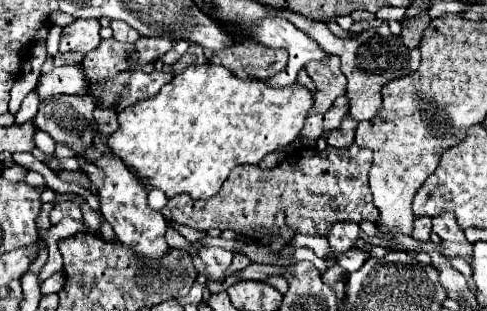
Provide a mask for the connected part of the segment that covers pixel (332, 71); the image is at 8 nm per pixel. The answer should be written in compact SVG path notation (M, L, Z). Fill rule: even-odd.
M331 57L329 65L325 67L323 63L307 63L305 65L307 75L315 81L317 89L319 89L319 97L327 97L329 101L335 101L339 95L345 95L347 89L347 79L339 69L339 59Z

